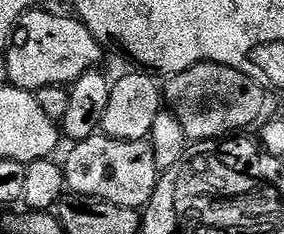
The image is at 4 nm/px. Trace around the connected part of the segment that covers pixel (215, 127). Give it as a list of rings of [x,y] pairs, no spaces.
[[[204,63],[195,65],[189,71],[176,73],[168,81],[171,82],[165,85],[166,104],[170,112],[181,119],[181,127],[185,127],[185,135],[192,142],[219,139],[234,134],[231,133],[234,129],[243,129],[259,121],[265,90],[241,71],[224,65]]]

